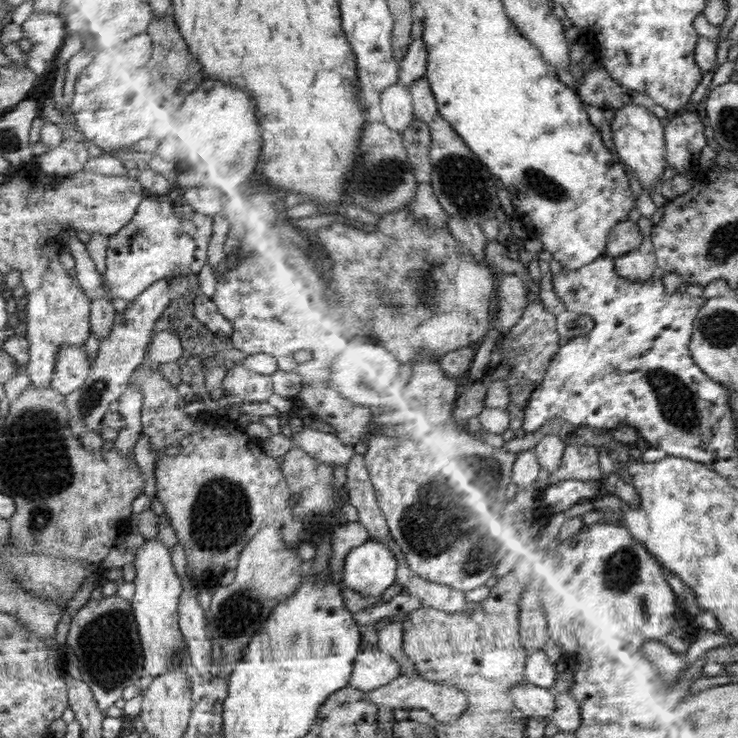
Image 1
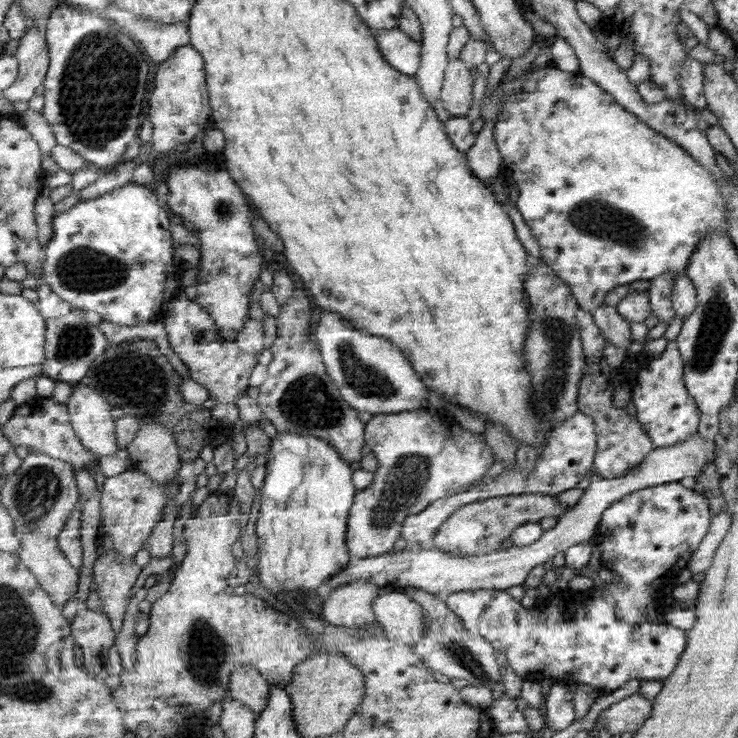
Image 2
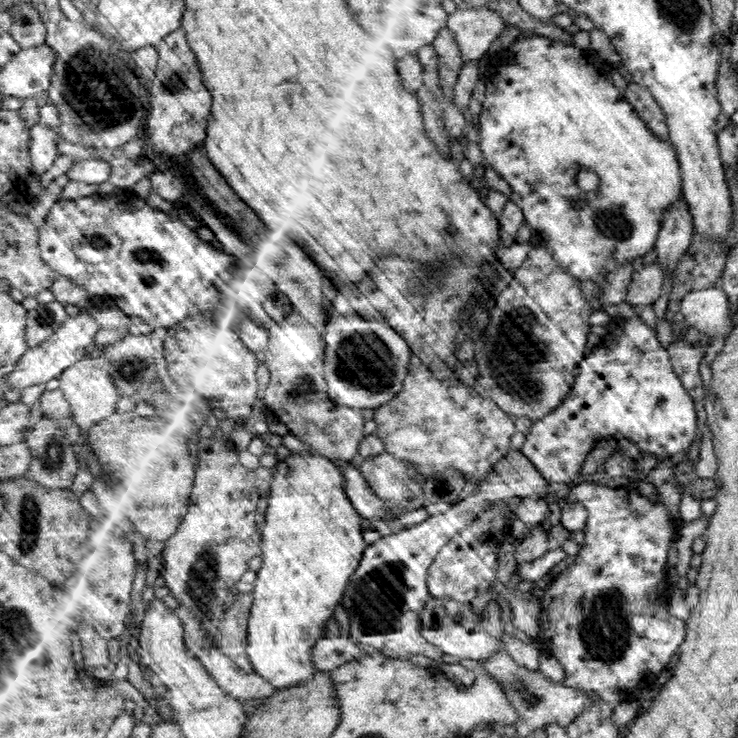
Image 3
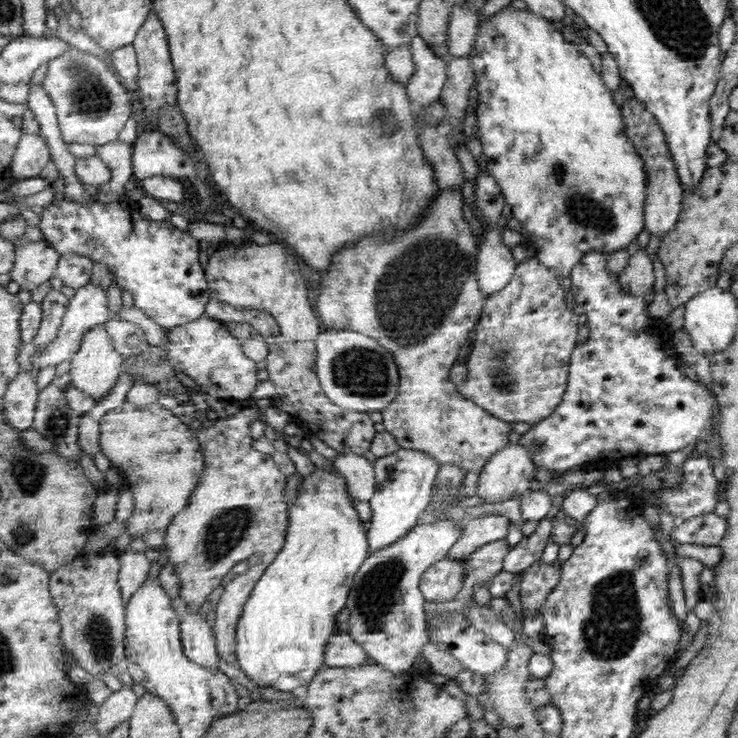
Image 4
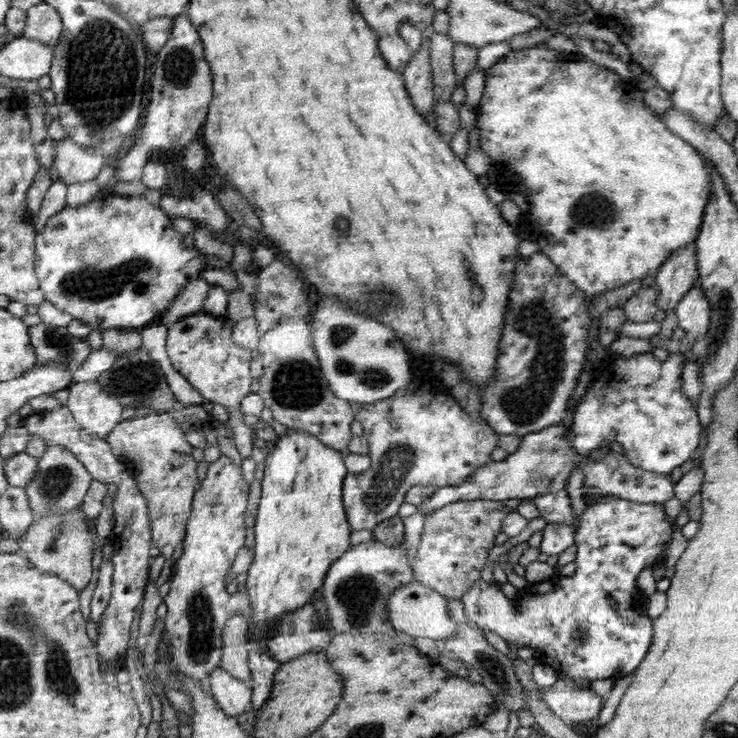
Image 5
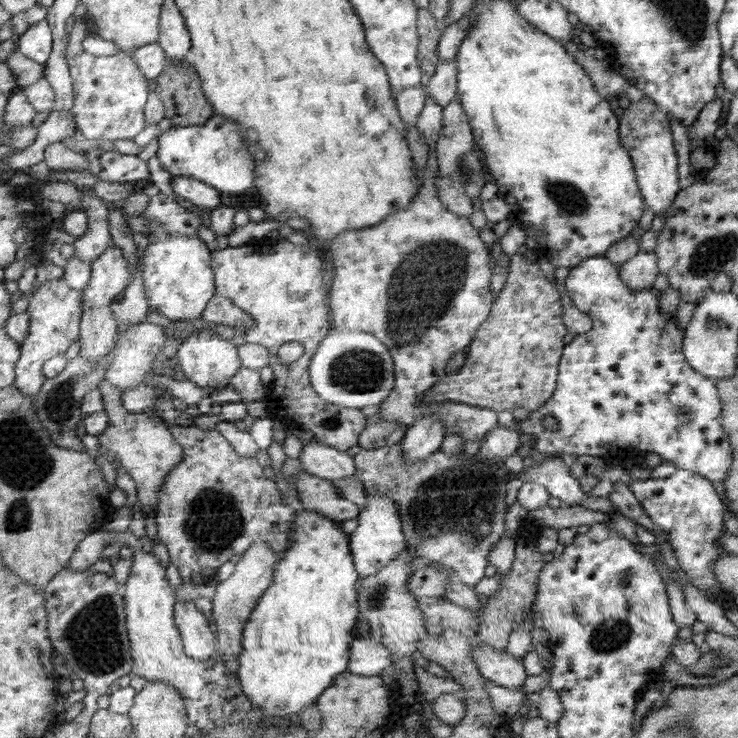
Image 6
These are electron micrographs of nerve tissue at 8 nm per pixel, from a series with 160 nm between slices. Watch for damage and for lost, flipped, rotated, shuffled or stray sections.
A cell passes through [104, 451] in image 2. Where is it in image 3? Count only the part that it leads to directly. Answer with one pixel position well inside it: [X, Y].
[89, 387]

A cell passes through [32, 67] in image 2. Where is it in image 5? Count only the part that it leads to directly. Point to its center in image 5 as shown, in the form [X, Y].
[45, 24]

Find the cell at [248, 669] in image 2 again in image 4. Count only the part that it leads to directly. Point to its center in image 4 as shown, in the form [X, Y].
[232, 606]

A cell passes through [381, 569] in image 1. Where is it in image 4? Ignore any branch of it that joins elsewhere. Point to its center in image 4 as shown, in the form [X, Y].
[404, 485]

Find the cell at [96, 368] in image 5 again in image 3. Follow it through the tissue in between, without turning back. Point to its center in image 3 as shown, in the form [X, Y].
[152, 346]

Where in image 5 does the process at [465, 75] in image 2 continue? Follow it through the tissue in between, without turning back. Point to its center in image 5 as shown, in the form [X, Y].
[442, 51]

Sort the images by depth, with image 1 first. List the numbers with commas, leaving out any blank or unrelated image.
1, 6, 4, 3, 5, 2

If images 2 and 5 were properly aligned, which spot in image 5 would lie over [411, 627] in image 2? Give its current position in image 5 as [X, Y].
[405, 612]

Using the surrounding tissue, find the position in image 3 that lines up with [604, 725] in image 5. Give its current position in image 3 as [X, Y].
[632, 729]

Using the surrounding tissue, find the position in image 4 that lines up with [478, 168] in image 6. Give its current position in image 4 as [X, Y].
[477, 154]

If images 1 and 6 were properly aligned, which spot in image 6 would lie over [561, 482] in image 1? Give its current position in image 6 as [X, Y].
[568, 492]

